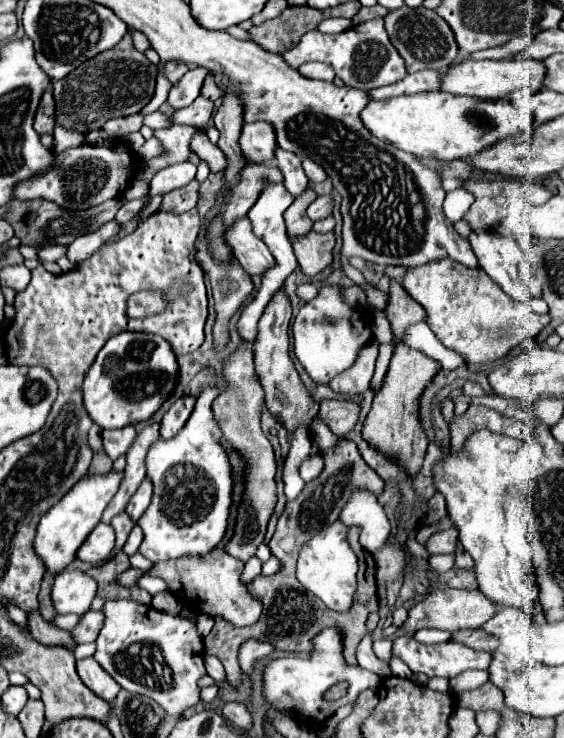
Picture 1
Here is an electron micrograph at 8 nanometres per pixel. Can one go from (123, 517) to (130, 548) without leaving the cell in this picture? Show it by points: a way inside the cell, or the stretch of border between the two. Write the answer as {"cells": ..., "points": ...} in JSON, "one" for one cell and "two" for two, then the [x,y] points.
{"cells":"two","points":[[122,550],[132,528],[136,525]]}

